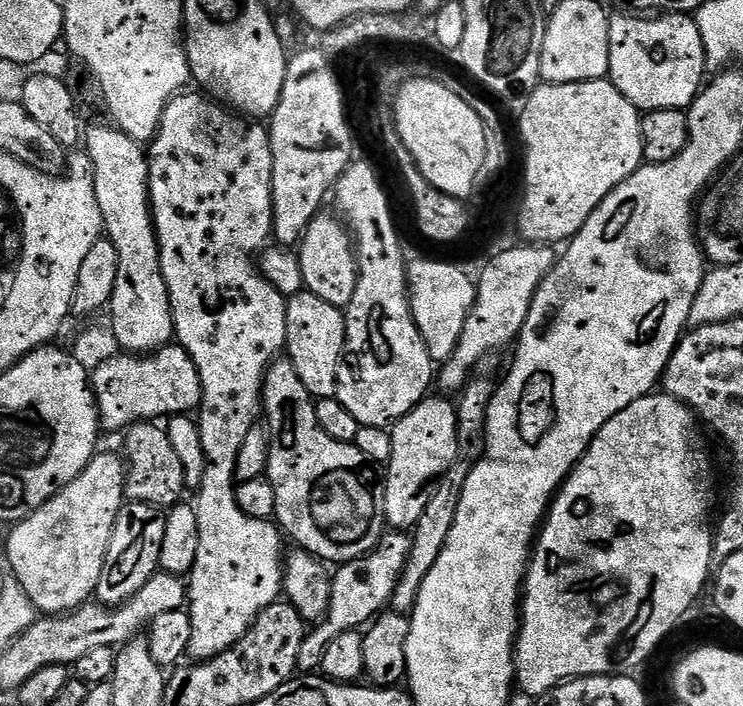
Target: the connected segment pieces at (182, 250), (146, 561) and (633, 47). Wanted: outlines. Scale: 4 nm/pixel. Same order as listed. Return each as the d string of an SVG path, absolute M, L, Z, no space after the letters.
M185 90L169 100L166 110L160 119L160 129L155 138L150 142L146 155L148 158L148 202L152 206L152 225L156 227L158 250L160 251L160 265L162 266L162 278L166 278L166 290L170 294L170 306L172 307L172 321L174 322L174 340L179 347L190 354L194 366L198 370L200 379L200 407L198 409L198 423L200 425L200 437L202 438L202 454L204 455L204 469L200 479L199 488L195 489L194 507L198 518L198 558L194 558L194 566L190 573L190 579L186 584L186 611L192 623L192 637L188 647L188 656L193 661L209 660L218 654L222 654L230 646L234 646L246 635L248 629L256 620L256 615L266 610L271 604L281 599L284 587L284 570L282 557L285 555L285 541L282 532L272 520L255 520L236 505L236 450L238 442L246 438L252 420L257 419L262 408L262 393L264 390L264 374L268 365L277 359L286 348L286 306L287 299L272 283L266 279L263 271L252 261L252 255L263 253L266 245L273 239L272 234L272 171L274 170L274 158L272 147L268 137L268 128L263 123L252 118L245 118L227 107L221 106L215 99L201 94L199 91Z
M125 502L110 534L110 546L106 550L106 562L102 562L102 574L96 583L95 599L105 606L115 606L134 598L134 594L150 582L160 567L162 537L165 534L165 509L155 508L153 504Z
M616 14L609 19L608 29L610 66L607 79L635 108L645 113L692 107L705 83L706 61L702 34L691 15L660 14L655 18L641 18L636 14Z

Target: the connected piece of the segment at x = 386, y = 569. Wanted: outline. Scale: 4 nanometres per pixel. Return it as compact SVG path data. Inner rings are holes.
M393 531L381 539L373 552L341 564L331 573L332 589L328 612L323 620L313 627L316 629L313 632L311 629L305 635L302 648L298 650L296 666L301 673L312 674L319 669L326 646L330 646L330 642L338 638L338 634L363 629L389 607L394 590L402 578L402 570L406 566L406 558L412 549L412 542L413 537L407 531Z

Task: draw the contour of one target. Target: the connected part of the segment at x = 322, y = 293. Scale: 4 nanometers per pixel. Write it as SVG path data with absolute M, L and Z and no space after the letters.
M321 212L311 220L298 248L299 265L302 266L305 289L336 308L343 309L353 300L354 292L357 290L359 268L347 227L339 217L330 214Z

